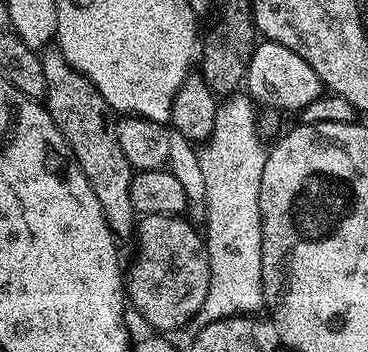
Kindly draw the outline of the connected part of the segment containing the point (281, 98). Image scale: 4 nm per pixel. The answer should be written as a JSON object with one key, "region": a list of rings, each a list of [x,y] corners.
{"region":[[[267,40],[257,41],[252,47],[246,75],[246,90],[253,103],[268,106],[264,108],[275,108],[277,111],[304,110],[307,106],[314,105],[320,94],[325,93],[318,72],[314,72],[314,68],[310,68],[310,64],[306,64],[306,60],[298,56],[298,52],[290,52],[290,48],[282,48],[282,44]]]}

